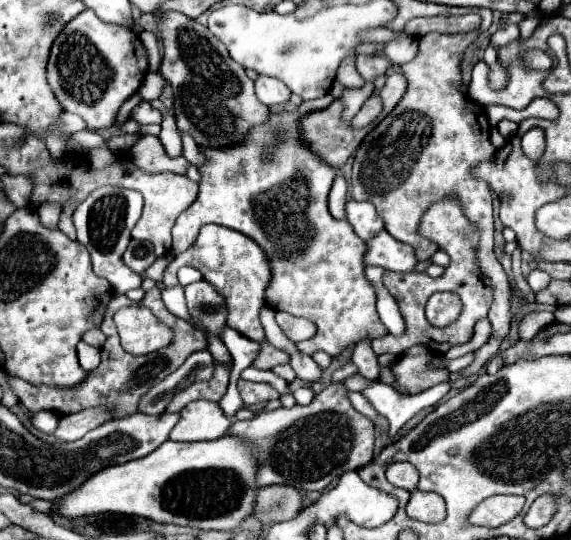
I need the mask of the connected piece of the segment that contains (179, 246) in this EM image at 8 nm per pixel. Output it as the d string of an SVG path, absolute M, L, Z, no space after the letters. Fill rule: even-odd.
M327 93L319 99L303 101L295 113L271 113L271 121L267 125L259 125L251 131L251 141L247 141L247 145L235 145L235 149L201 149L207 155L207 163L199 169L201 195L185 213L181 213L173 227L175 253L183 253L195 241L199 229L205 223L221 223L223 227L235 229L251 237L265 251L271 265L271 281L265 291L267 305L275 311L285 311L315 323L315 337L311 341L301 341L297 349L307 355L313 355L315 351L325 351L331 357L339 355L345 347L355 345L363 337L375 339L387 333L375 311L375 291L363 277L365 243L355 237L355 231L347 225L347 221L333 219L327 209L327 193L331 189L331 181L337 175L337 169L315 159L315 155L309 153L309 149L303 149L303 145L295 137L299 115L311 113L315 109L325 109L333 101L335 97ZM267 141L275 141L277 153L271 153L271 157L263 161L263 157L259 157L259 145L263 145L265 149Z

